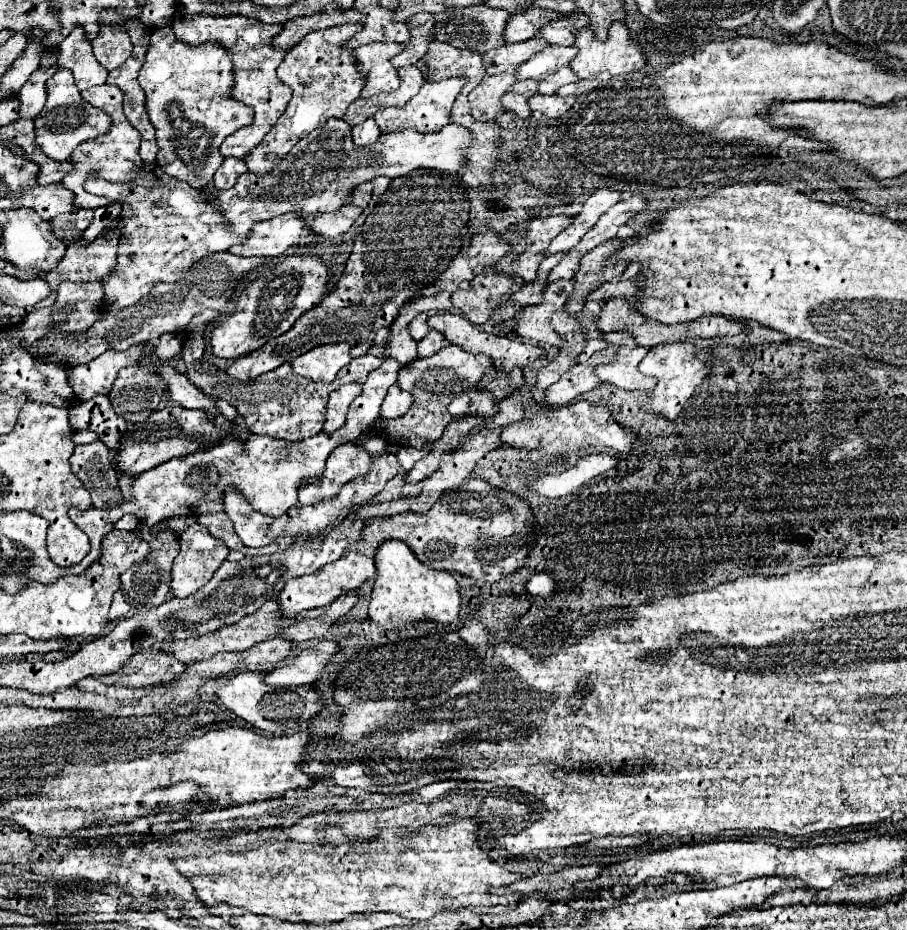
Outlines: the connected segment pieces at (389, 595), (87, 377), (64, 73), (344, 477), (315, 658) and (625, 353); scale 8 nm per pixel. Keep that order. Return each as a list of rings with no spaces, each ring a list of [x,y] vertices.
[[[386,540],[376,552],[378,576],[370,600],[370,620],[384,630],[404,630],[418,622],[452,624],[458,622],[462,598],[458,594],[458,582],[450,572],[438,572],[424,566],[414,552],[398,540]]]
[[[130,346],[126,352],[116,352],[116,350],[106,350],[98,358],[94,358],[88,364],[78,364],[70,366],[70,376],[68,382],[74,388],[74,396],[78,400],[90,400],[98,394],[108,394],[112,390],[112,384],[118,376],[118,372],[124,366],[132,366],[138,360],[146,356],[150,350],[148,346]]]
[[[60,68],[48,82],[46,82],[46,104],[42,108],[42,112],[36,116],[34,124],[36,124],[36,144],[44,150],[46,156],[50,156],[52,160],[70,160],[74,148],[90,138],[102,136],[110,130],[110,118],[106,112],[90,106],[88,102],[82,100],[72,72],[66,68]]]
[[[352,442],[340,444],[326,460],[324,476],[318,484],[304,486],[298,490],[300,504],[318,504],[330,498],[336,498],[340,492],[340,486],[346,482],[352,482],[358,476],[366,476],[370,472],[370,452],[364,448],[356,448]]]
[[[324,640],[318,646],[306,648],[300,656],[292,660],[290,666],[276,668],[266,674],[266,684],[270,686],[304,686],[314,684],[324,676],[324,666],[330,662],[334,654],[338,654],[340,648],[336,642]]]
[[[610,332],[602,336],[608,344],[620,346],[620,354],[612,364],[598,366],[596,376],[602,382],[610,382],[624,390],[652,390],[656,386],[656,378],[644,376],[638,370],[638,364],[648,354],[648,350],[636,344],[632,334],[628,332]]]

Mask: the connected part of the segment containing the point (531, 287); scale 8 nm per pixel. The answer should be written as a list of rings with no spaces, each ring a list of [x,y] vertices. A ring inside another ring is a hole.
[[[534,280],[530,284],[524,284],[514,296],[510,296],[514,302],[520,302],[522,306],[530,306],[530,304],[538,304],[542,302],[542,294],[546,290],[546,280]]]

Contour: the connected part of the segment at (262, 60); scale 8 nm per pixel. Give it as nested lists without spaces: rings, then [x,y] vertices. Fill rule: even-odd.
[[[176,4],[176,16],[172,22],[174,34],[178,40],[188,44],[204,44],[204,42],[220,42],[224,48],[230,50],[234,60],[234,76],[236,84],[232,88],[232,98],[244,102],[246,106],[254,108],[254,122],[246,128],[240,128],[232,136],[224,140],[220,146],[222,156],[236,156],[244,158],[252,148],[256,148],[262,138],[272,130],[272,126],[278,122],[278,118],[284,114],[290,98],[292,88],[276,76],[276,68],[288,54],[288,50],[276,50],[272,46],[272,40],[280,34],[280,24],[264,24],[254,18],[244,16],[210,16],[210,14],[188,14],[184,10],[184,4]]]

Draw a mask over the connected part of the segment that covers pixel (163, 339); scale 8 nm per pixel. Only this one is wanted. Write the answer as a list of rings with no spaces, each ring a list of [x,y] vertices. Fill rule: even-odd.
[[[180,332],[180,334],[162,334],[158,338],[158,344],[154,346],[156,358],[166,360],[166,362],[176,358],[182,350],[182,342],[184,342],[184,332]]]

